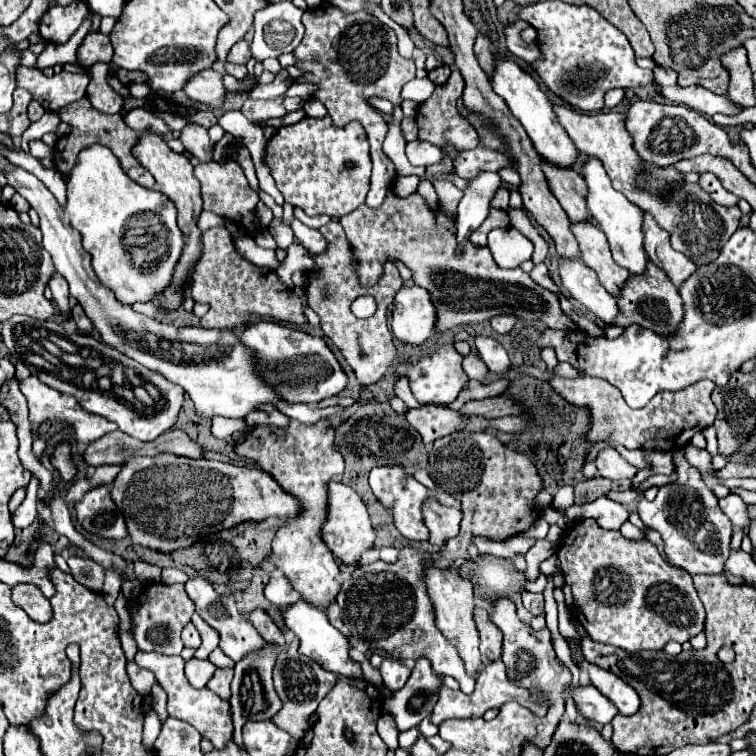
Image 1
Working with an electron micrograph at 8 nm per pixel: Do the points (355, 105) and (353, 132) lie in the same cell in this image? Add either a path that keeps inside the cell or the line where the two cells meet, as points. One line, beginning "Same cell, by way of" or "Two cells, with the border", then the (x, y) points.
Two cells, with the border (328, 113), (332, 118), (333, 124), (338, 125), (338, 127), (346, 126), (349, 122), (359, 121), (366, 130), (372, 160), (370, 184)

